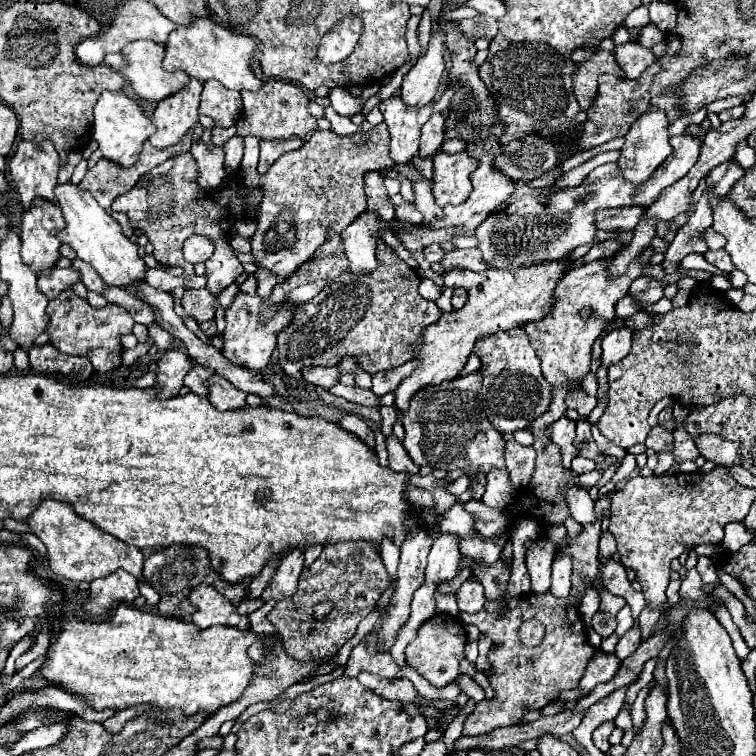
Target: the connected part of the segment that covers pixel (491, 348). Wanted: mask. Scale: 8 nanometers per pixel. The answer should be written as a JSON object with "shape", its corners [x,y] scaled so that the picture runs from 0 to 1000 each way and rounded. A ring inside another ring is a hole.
{"shape":[[[690,433],[677,438],[661,438],[656,443],[646,443],[646,448],[635,448],[635,454],[630,454],[627,459],[627,467],[638,478],[635,493],[640,499],[640,544],[659,573],[680,573],[685,567],[696,567],[709,552],[725,544],[733,515],[717,496],[714,475],[709,472],[706,459],[698,454]]]}

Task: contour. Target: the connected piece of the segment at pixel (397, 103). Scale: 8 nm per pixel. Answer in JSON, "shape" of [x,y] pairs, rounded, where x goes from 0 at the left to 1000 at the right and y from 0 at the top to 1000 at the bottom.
{"shape":[[[516,126],[513,131],[503,134],[500,142],[508,149],[511,165],[516,168],[519,210],[526,218],[532,218],[553,202],[556,168],[582,142],[574,142],[574,139],[569,139],[569,144],[566,144],[566,139],[563,142],[542,142],[532,134],[529,126]]]}

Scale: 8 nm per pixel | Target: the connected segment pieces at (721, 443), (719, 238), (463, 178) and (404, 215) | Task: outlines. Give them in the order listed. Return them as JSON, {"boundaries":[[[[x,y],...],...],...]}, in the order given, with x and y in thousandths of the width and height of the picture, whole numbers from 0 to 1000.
{"boundaries":[[[[923,575],[918,578],[918,586],[926,597],[926,602],[934,610],[942,610],[947,615],[958,615],[958,618],[971,618],[971,615],[981,615],[981,604],[979,604],[979,586],[963,583],[955,575]]],[[[934,303],[931,308],[926,308],[926,313],[934,319],[937,329],[955,329],[958,327],[958,311],[947,308],[944,303]]],[[[582,200],[574,205],[574,231],[571,231],[571,255],[582,274],[608,271],[619,263],[624,253],[622,229],[630,224],[632,210],[622,202],[590,202]]],[[[521,258],[521,261],[519,261],[519,269],[521,269],[521,274],[524,274],[524,287],[526,287],[526,290],[542,292],[542,295],[558,295],[558,284],[550,279],[548,269],[532,263],[532,258]]]]}

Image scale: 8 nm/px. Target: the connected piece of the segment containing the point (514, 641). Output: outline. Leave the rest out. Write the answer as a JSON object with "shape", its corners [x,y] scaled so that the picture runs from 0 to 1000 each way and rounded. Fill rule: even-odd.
{"shape":[[[798,655],[788,663],[786,668],[786,676],[788,676],[788,687],[778,694],[770,694],[770,705],[762,708],[762,710],[751,710],[749,721],[738,724],[738,731],[741,734],[751,734],[757,739],[757,779],[754,779],[754,787],[749,792],[743,790],[735,790],[730,787],[728,782],[722,784],[698,784],[698,787],[688,787],[683,792],[675,792],[672,795],[672,806],[667,811],[667,816],[656,816],[646,808],[632,808],[628,812],[608,811],[606,813],[607,820],[614,827],[628,827],[643,840],[651,845],[651,858],[646,864],[646,874],[648,874],[648,885],[640,888],[640,893],[646,896],[651,911],[653,911],[653,925],[638,925],[627,933],[627,940],[616,948],[614,954],[614,964],[611,964],[611,972],[638,972],[638,970],[646,970],[656,962],[669,962],[669,959],[683,959],[688,954],[688,948],[693,946],[693,938],[696,940],[706,940],[706,938],[717,938],[720,933],[730,930],[730,927],[738,927],[741,917],[746,911],[759,911],[765,909],[770,893],[772,893],[772,882],[778,877],[778,872],[783,869],[786,864],[786,856],[780,853],[778,848],[778,832],[775,827],[770,824],[770,816],[767,816],[767,808],[765,808],[765,795],[767,790],[778,782],[778,779],[788,779],[794,784],[794,779],[786,774],[786,766],[791,761],[791,753],[788,753],[788,742],[791,742],[791,713],[795,708],[795,692],[796,692],[796,676],[807,671],[808,663]],[[696,819],[714,819],[722,829],[722,843],[714,853],[709,856],[693,856],[688,848],[685,848],[685,829],[690,821]]]}

